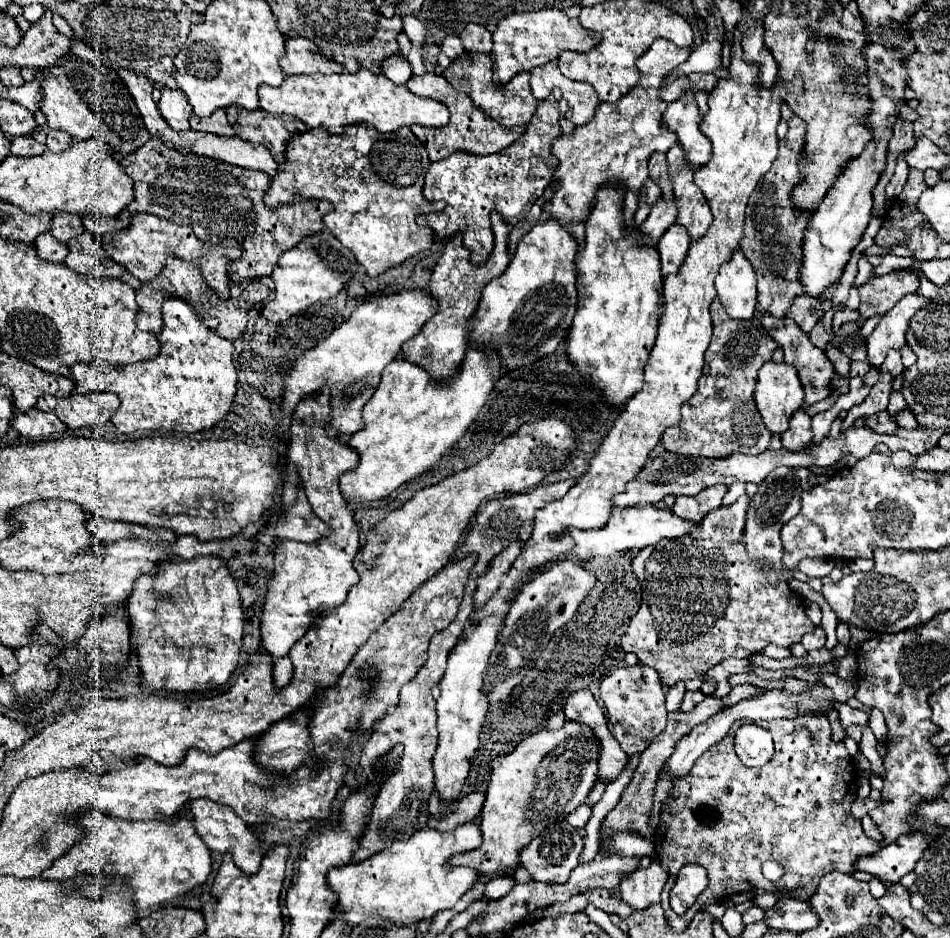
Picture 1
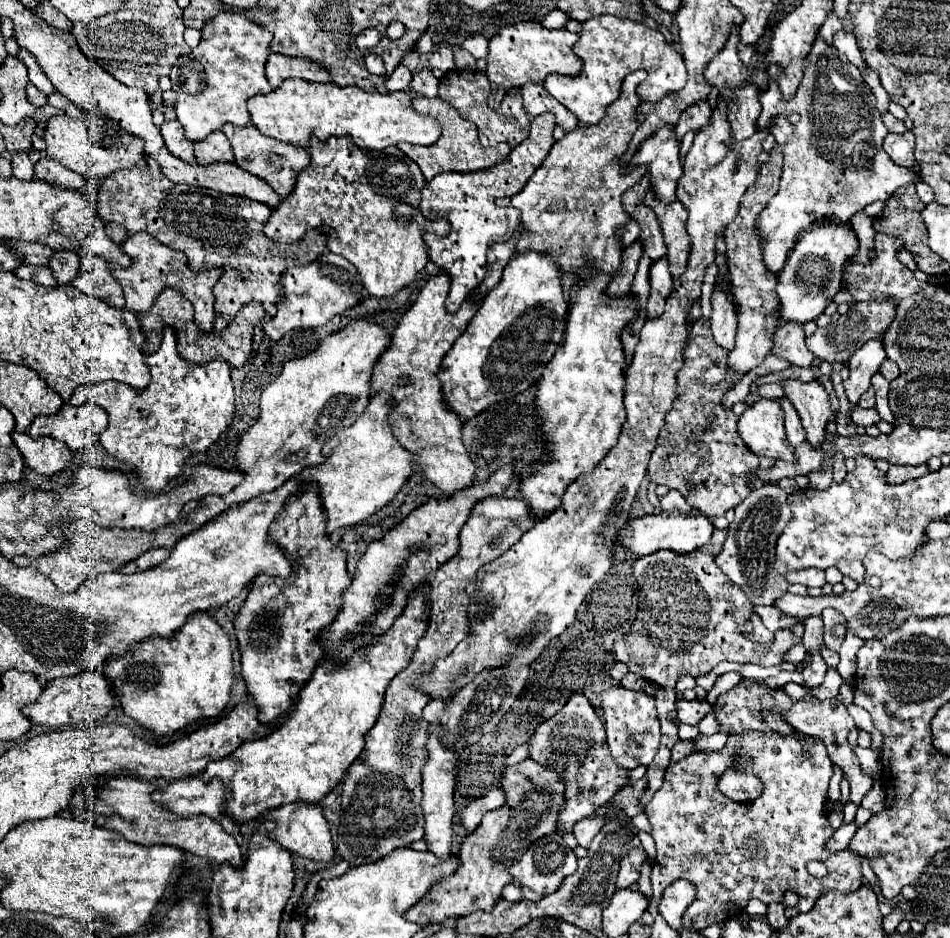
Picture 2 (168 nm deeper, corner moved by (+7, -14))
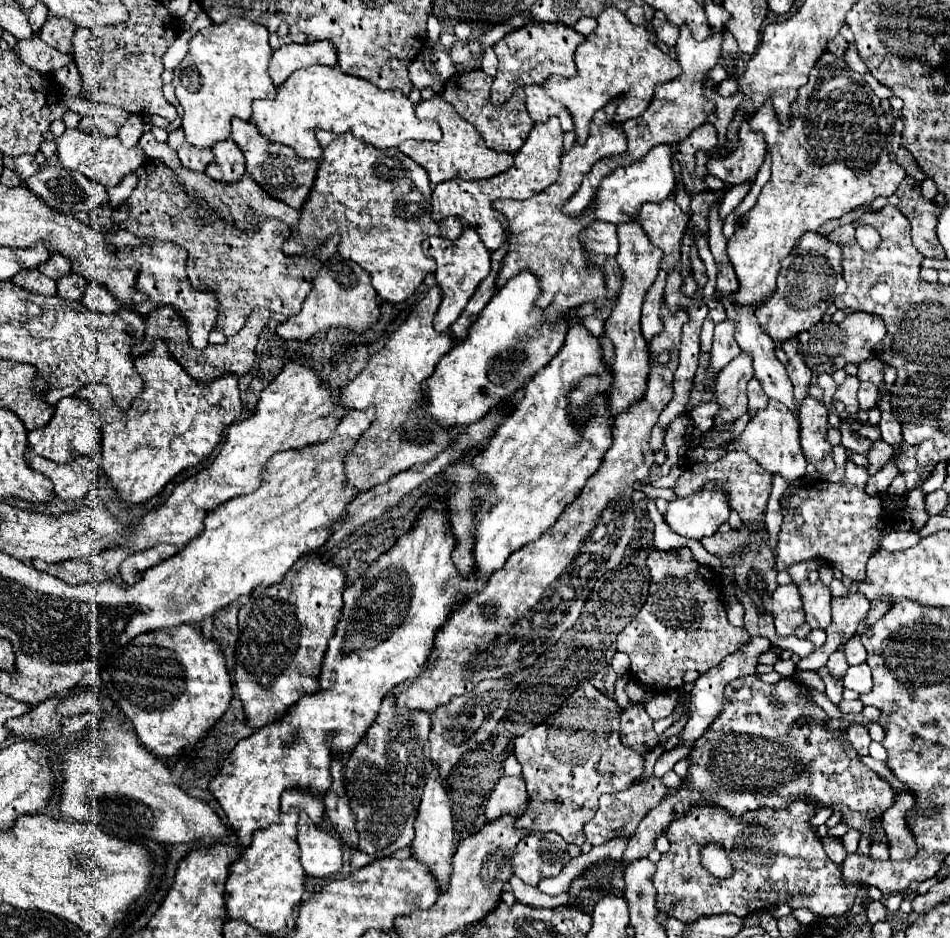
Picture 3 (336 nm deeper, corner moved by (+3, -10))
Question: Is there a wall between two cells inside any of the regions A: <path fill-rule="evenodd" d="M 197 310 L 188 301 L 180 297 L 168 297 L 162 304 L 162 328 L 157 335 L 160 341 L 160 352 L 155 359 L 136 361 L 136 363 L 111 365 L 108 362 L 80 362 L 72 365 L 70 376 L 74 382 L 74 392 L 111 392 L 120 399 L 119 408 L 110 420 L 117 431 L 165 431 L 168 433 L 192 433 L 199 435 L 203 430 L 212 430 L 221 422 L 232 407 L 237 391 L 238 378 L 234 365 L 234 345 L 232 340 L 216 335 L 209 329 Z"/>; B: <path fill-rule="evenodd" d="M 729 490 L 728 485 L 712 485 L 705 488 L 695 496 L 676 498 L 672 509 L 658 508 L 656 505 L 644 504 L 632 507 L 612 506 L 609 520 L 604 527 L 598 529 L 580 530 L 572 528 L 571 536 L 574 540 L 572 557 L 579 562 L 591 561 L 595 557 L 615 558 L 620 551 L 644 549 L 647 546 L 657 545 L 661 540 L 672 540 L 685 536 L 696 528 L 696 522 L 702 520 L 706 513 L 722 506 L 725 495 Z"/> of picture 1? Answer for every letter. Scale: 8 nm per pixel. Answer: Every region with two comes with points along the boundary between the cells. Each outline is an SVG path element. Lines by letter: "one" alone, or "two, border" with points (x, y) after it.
A: one
B: two, border (672, 509), (679, 516), (695, 522)

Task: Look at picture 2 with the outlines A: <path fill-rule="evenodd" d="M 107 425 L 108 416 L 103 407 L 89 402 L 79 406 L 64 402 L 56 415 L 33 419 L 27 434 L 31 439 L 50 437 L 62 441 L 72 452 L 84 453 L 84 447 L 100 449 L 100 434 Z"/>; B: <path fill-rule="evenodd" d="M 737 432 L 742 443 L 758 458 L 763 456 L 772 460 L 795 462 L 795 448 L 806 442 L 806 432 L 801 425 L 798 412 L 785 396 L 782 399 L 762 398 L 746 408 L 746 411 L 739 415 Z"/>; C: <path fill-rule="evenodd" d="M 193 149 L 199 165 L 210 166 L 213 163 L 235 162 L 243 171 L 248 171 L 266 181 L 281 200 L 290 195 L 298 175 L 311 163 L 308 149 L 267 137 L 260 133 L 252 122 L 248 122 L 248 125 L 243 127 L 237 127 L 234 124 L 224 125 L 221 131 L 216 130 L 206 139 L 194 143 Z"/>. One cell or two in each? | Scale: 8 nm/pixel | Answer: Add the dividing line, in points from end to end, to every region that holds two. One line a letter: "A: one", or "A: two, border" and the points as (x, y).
A: one
B: two, border (777, 399), (776, 401), (784, 418), (785, 435), (794, 448)
C: two, border (221, 130), (229, 141), (235, 161)

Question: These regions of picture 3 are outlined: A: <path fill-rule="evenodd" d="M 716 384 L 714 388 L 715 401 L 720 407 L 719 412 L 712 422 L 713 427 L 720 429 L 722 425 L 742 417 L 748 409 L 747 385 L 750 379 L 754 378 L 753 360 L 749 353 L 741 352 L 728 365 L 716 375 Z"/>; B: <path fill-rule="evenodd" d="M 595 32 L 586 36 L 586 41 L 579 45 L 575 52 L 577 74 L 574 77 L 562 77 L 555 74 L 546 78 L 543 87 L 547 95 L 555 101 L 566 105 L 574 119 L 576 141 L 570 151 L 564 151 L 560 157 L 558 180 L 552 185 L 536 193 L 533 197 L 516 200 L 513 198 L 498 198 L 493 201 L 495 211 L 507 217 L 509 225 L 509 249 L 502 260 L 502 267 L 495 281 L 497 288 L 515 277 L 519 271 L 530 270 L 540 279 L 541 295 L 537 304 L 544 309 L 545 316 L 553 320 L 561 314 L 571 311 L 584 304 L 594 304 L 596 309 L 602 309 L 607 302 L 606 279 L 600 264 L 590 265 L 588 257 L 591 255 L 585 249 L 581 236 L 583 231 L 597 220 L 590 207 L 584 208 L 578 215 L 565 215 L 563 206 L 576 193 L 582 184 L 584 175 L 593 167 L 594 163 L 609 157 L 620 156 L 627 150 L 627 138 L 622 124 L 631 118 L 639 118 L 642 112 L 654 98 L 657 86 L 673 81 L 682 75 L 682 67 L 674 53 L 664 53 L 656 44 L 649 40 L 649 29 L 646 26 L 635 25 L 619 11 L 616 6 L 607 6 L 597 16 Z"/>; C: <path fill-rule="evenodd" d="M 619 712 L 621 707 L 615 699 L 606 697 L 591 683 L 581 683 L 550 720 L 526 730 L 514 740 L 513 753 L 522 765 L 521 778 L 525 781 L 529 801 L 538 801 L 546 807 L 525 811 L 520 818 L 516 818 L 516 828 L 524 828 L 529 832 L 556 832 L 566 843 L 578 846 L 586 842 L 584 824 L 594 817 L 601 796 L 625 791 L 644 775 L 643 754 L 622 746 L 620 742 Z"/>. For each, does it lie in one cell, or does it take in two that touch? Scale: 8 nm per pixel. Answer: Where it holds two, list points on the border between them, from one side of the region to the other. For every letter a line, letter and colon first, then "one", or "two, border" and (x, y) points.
A: one
B: two, border (621, 124), (614, 120), (619, 99), (613, 97), (593, 115), (585, 140), (577, 142)
C: one

